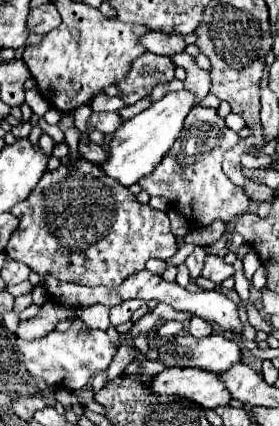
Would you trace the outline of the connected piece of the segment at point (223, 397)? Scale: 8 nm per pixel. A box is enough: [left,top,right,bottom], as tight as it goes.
[149,368,231,408]

